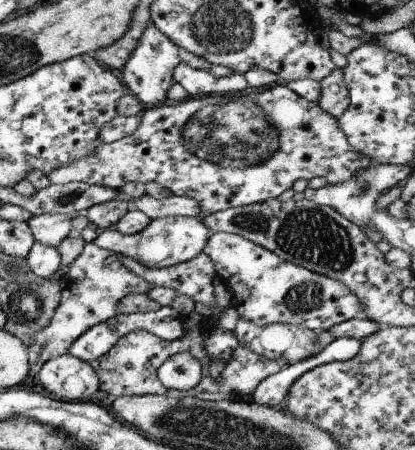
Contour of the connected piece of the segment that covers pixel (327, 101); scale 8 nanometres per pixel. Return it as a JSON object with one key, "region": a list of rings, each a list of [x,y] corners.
{"region":[[[336,68],[320,80],[319,106],[335,118],[339,118],[350,105],[349,90],[343,80],[342,69]]]}

